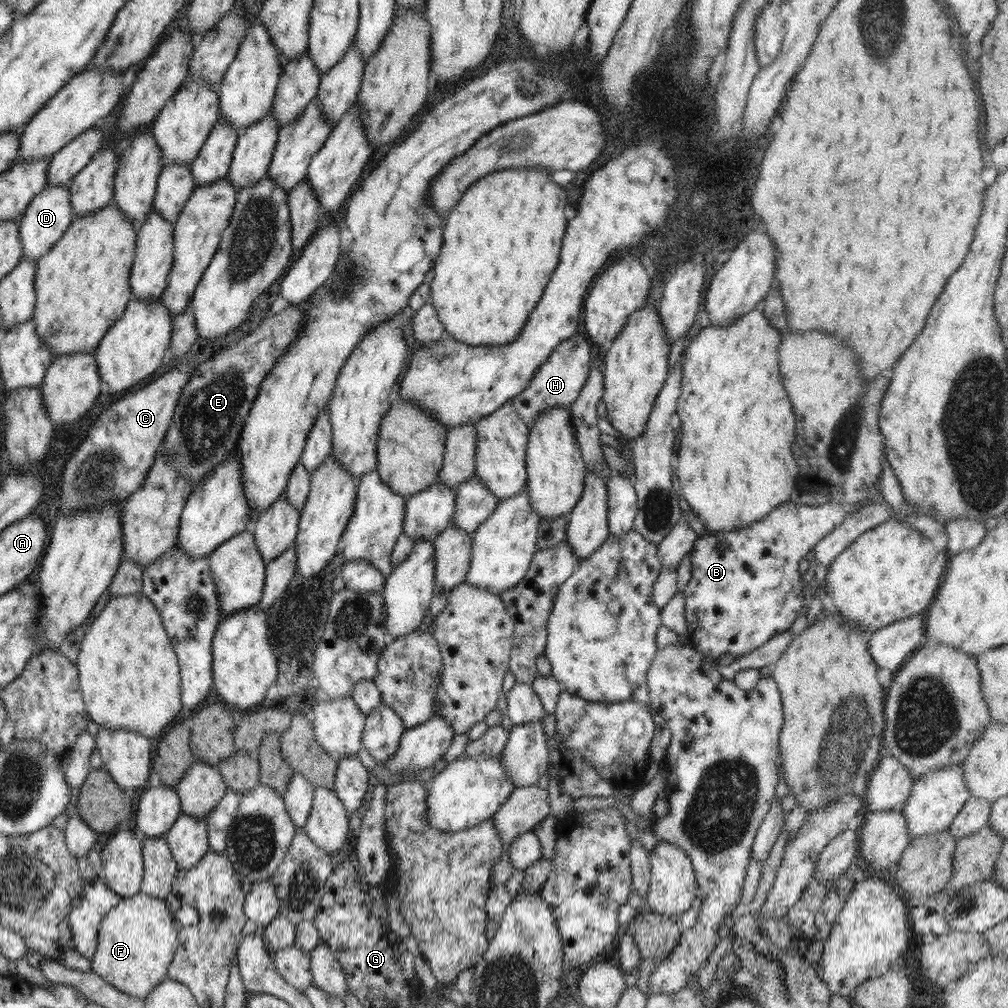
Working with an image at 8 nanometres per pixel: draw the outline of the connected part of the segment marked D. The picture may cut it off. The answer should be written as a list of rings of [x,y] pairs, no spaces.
[[[47,185],[26,207],[20,216],[20,242],[23,258],[40,258],[44,256],[58,239],[62,238],[74,219],[70,203],[70,188],[66,185]]]

